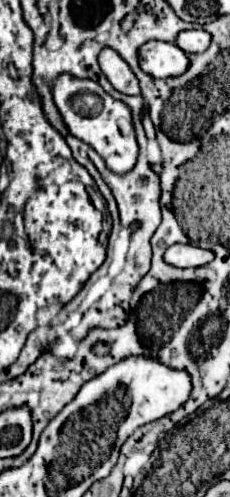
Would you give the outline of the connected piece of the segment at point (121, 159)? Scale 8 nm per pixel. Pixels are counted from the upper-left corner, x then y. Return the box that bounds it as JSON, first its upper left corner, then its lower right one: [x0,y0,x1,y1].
[53,74,137,174]

